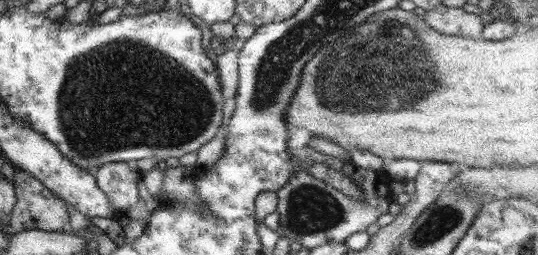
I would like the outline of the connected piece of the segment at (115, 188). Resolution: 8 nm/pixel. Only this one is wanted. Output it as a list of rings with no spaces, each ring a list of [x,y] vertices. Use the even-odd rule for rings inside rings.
[[[109,162],[100,165],[94,177],[97,187],[107,196],[108,202],[114,211],[122,211],[127,213],[133,205],[137,205],[139,195],[137,194],[137,179],[141,179],[141,173],[136,167],[130,169],[126,162]]]

